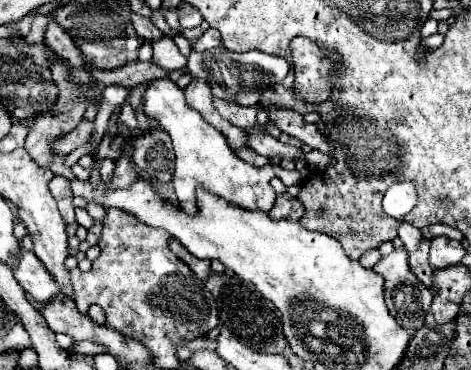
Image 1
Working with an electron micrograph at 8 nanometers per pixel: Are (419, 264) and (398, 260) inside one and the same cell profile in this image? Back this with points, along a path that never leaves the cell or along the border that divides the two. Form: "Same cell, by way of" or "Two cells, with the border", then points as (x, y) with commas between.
Two cells, with the border (409, 255), (408, 260), (410, 270), (414, 272), (416, 278), (420, 279), (420, 282), (422, 282), (422, 284), (425, 284), (431, 291), (433, 291)

